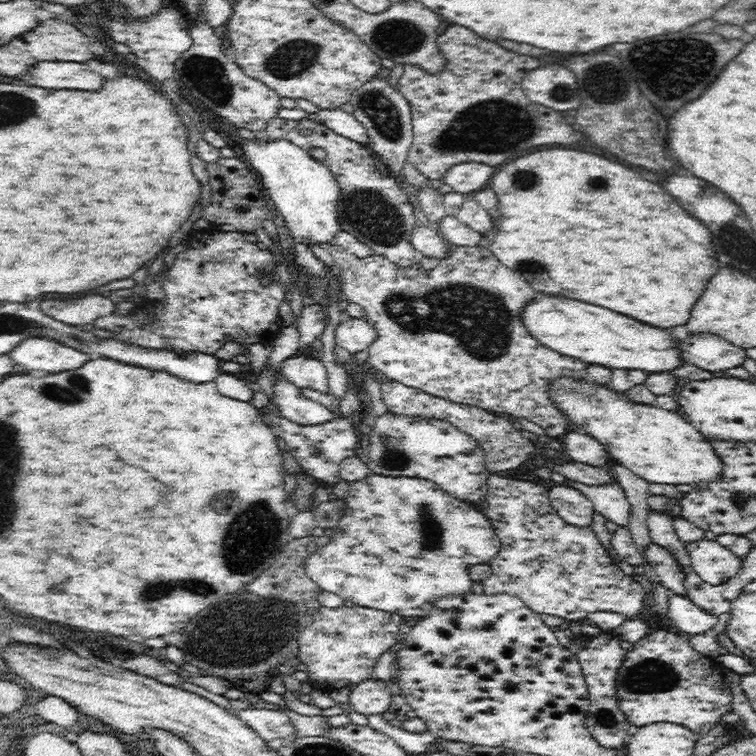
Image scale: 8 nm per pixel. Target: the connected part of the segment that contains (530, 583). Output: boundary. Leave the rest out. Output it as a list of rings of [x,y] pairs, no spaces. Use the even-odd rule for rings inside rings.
[[[493,472],[487,482],[487,493],[480,508],[501,540],[501,548],[488,562],[491,575],[481,581],[484,594],[513,594],[534,612],[551,614],[566,619],[566,622],[584,622],[590,612],[616,612],[628,619],[634,619],[640,614],[646,602],[644,587],[634,576],[624,575],[620,566],[606,552],[591,526],[572,526],[560,518],[549,501],[548,488],[534,482],[497,476]]]

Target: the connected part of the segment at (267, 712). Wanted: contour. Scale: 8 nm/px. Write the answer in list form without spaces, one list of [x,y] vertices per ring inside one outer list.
[[[248,707],[236,715],[252,727],[264,741],[274,738],[294,737],[294,725],[284,711]]]

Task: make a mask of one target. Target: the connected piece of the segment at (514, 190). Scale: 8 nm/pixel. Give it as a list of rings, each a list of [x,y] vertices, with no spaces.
[[[552,148],[552,150],[540,150],[540,152],[532,150],[532,152],[527,152],[526,156],[519,156],[504,163],[504,166],[500,166],[500,170],[492,175],[488,186],[492,187],[498,197],[499,212],[502,214],[498,218],[499,224],[496,233],[492,236],[492,242],[487,247],[502,264],[514,272],[520,272],[520,276],[524,276],[536,292],[582,300],[588,304],[598,304],[598,306],[614,310],[614,312],[638,318],[640,322],[648,322],[658,328],[670,328],[670,326],[686,324],[692,306],[704,292],[708,280],[718,272],[718,260],[712,250],[712,234],[710,234],[710,228],[704,226],[704,222],[690,216],[676,202],[676,198],[666,192],[666,188],[644,180],[638,172],[626,168],[624,164],[612,162],[598,154],[566,150],[566,148]]]

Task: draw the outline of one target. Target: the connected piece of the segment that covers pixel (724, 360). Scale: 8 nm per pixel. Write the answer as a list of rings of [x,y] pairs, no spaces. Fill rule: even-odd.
[[[696,334],[682,340],[682,358],[711,373],[726,372],[743,366],[747,358],[744,349],[734,346],[714,334]]]

